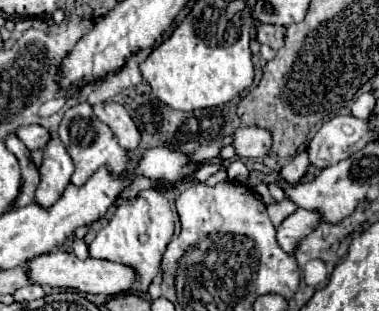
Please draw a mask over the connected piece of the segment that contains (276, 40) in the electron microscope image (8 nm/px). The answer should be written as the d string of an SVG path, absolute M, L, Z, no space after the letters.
M260 24L258 26L258 42L268 44L270 48L278 50L284 44L284 28L272 26L272 24Z

